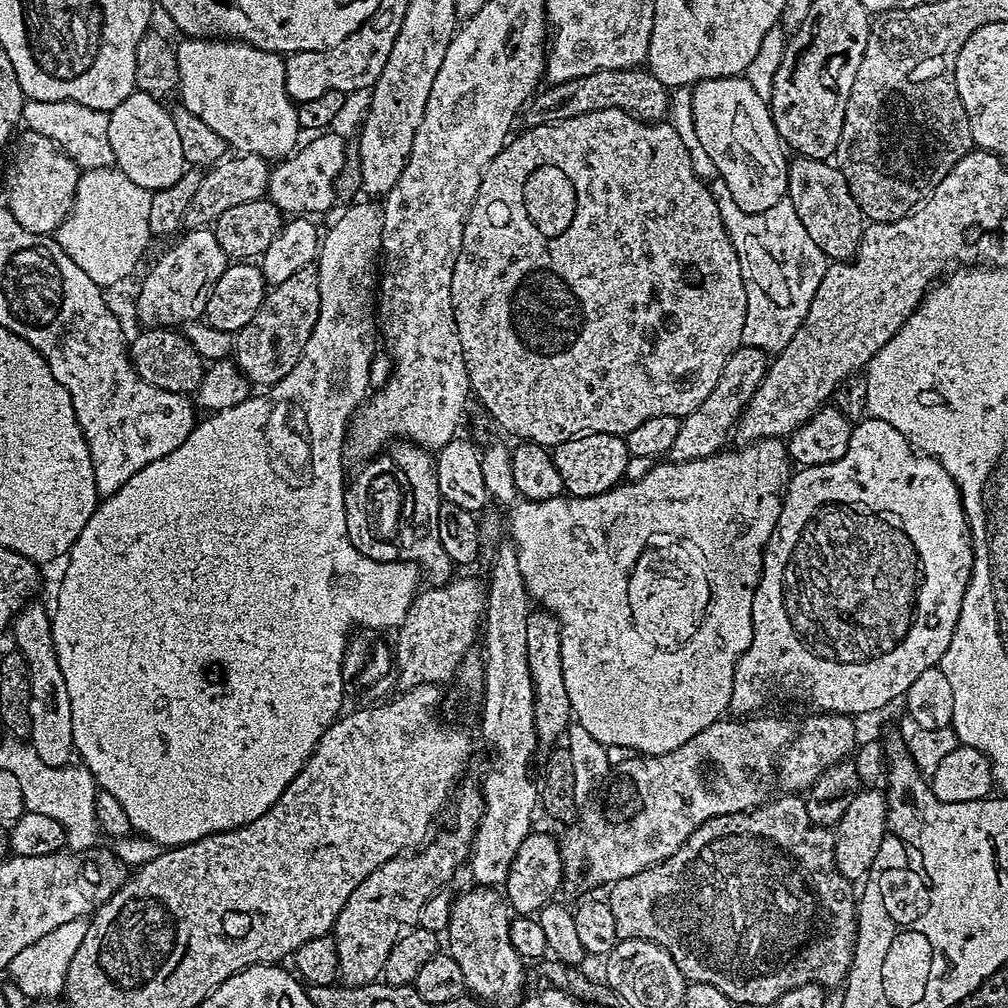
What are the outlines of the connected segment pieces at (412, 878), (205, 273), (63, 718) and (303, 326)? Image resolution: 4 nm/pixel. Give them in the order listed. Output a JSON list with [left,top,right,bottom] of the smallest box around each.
[[332,778,484,985],[136,227,228,328],[10,603,74,766],[234,266,319,386]]

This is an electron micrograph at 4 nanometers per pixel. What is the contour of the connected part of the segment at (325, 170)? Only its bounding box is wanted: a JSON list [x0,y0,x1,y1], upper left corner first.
[267,130,348,214]

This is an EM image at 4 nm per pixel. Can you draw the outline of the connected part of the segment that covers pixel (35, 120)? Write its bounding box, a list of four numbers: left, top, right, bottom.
[23,100,113,170]

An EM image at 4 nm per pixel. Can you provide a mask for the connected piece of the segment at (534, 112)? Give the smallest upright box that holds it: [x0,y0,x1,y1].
[522,68,669,129]

